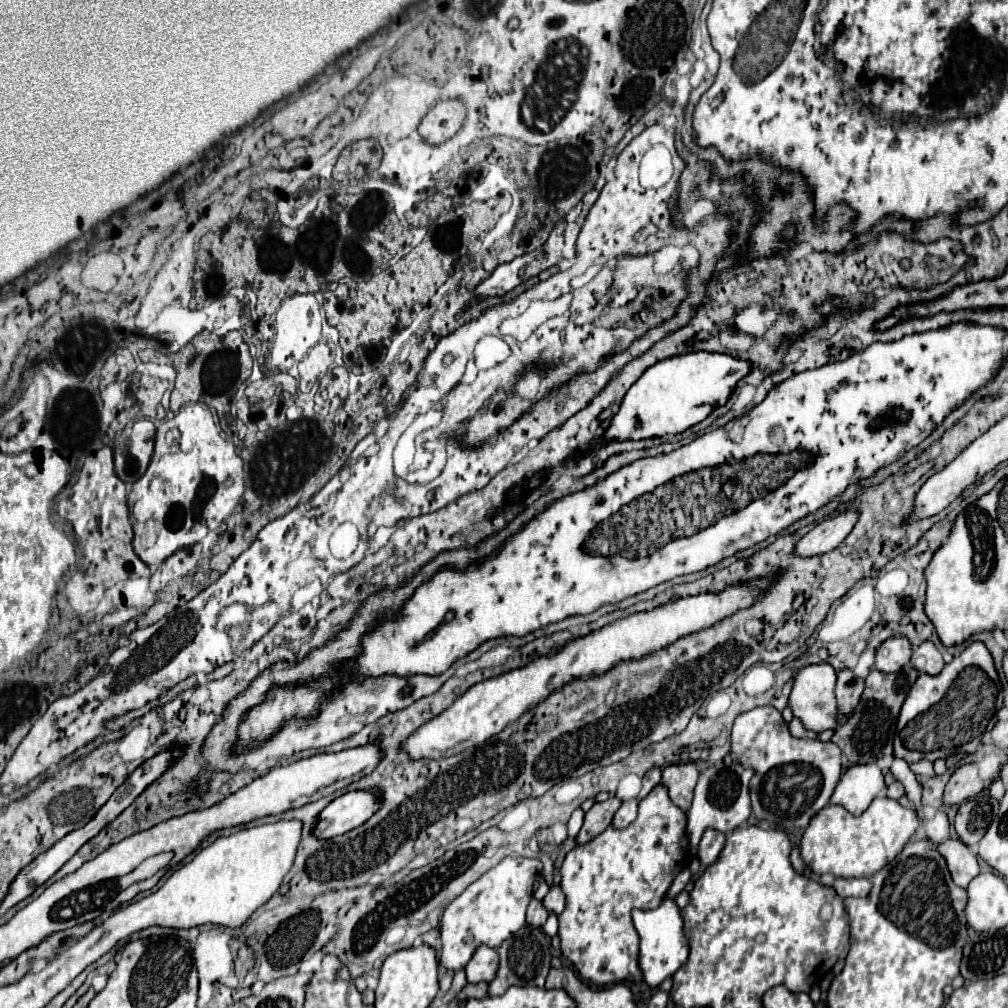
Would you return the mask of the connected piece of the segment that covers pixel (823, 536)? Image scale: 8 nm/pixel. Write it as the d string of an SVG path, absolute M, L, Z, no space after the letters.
M843 512L837 518L819 522L811 532L807 532L793 548L793 554L799 558L811 558L827 554L837 548L843 538L851 532L851 526L857 522L857 512Z

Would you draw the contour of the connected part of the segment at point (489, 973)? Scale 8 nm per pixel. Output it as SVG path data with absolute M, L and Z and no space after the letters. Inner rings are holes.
M479 946L479 950L473 954L471 962L465 966L467 980L471 984L477 982L491 982L499 968L499 954L497 950L491 950L489 946Z

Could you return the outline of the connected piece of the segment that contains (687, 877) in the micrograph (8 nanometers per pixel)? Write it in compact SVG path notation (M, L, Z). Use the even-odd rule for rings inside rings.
M688 868L683 869L672 882L669 890L667 891L667 898L675 898L680 892L682 892L688 882L691 880L691 872Z

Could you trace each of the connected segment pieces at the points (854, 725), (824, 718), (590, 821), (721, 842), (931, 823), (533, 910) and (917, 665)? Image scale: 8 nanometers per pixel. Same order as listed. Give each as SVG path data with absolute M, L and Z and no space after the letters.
M911 666L895 674L883 674L879 670L869 672L869 676L865 678L865 690L861 694L859 706L853 710L847 722L835 730L835 736L833 736L833 742L843 750L843 754L849 758L851 764L869 764L883 754L883 748L895 736L895 722L897 722L899 710L915 678L917 678L917 672Z
M829 664L805 666L797 672L789 708L805 728L825 732L837 728L837 702L835 702L835 670Z
M611 796L605 802L593 804L593 808L585 814L585 822L583 822L583 826L581 826L581 830L575 838L577 846L593 840L597 834L601 834L605 828L609 828L611 820L613 820L613 814L619 806L621 806L621 800L617 800L615 796Z
M707 830L699 842L699 860L703 866L711 866L719 860L719 854L725 846L725 834L717 832L717 830Z
M937 812L933 818L929 820L923 820L923 830L925 830L925 836L931 838L931 840L937 840L939 844L949 840L951 836L951 830L949 830L949 818L945 812Z
M533 898L531 904L529 904L529 908L527 908L527 924L535 926L535 928L541 928L545 924L547 916L549 916L549 912L545 910L545 906L539 900Z
M923 642L919 648L913 650L913 658L911 658L911 666L921 672L921 674L929 674L935 676L943 670L945 662L941 652L935 648L933 642Z

